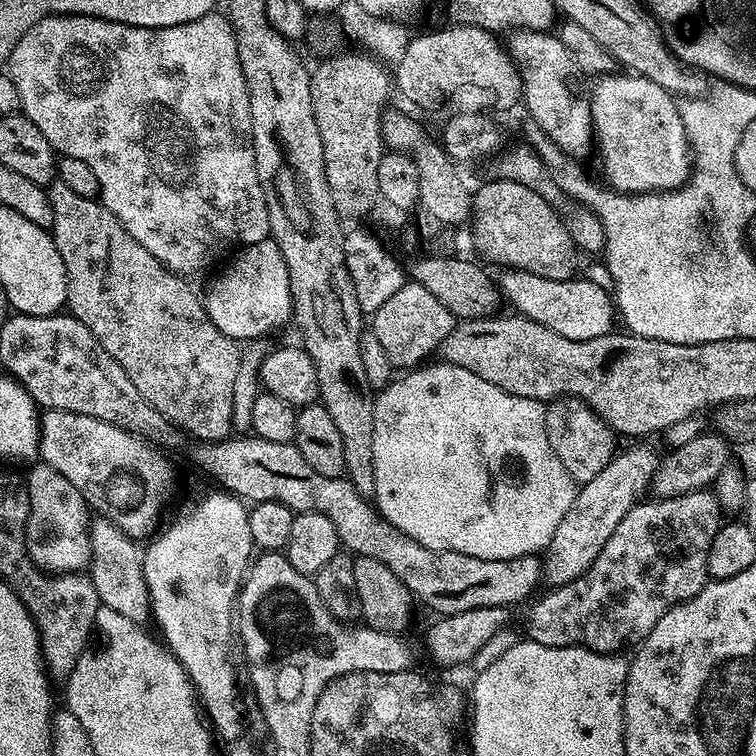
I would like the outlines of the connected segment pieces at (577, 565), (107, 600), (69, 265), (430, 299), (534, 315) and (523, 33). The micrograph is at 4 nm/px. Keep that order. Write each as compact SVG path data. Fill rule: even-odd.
M636 442L633 448L617 451L611 462L599 474L594 474L590 482L579 485L566 518L558 522L554 538L550 538L546 549L548 558L543 561L543 583L548 586L559 586L574 582L598 558L602 546L610 542L610 534L618 530L618 522L626 518L628 511L649 491L652 477L660 467L662 460L648 442Z
M111 518L93 519L92 563L90 575L100 595L100 603L110 610L118 610L126 618L141 626L149 623L152 614L152 599L144 573L144 554L133 537L127 536Z
M53 179L52 183L47 185L46 191L50 198L50 206L54 210L54 222L50 229L52 241L56 243L58 250L62 254L62 266L66 266L66 282L68 283L67 311L71 315L77 316L92 331L94 338L98 338L101 346L123 366L126 374L130 374L134 386L138 386L138 394L142 394L142 398L146 398L146 402L153 404L179 431L181 428L182 431L197 436L197 441L200 442L229 439L234 432L232 426L234 378L238 378L241 345L237 341L231 340L226 334L222 334L222 330L218 330L218 326L214 326L214 322L210 322L210 318L204 309L203 299L198 295L198 292L196 296L195 290L188 285L191 283L185 277L177 276L176 273L171 272L154 254L150 254L150 250L146 250L146 246L142 246L142 242L134 242L134 238L130 238L130 234L122 226L122 222L118 222L118 218L114 218L114 214L110 214L108 207L100 203L99 199L92 197L91 200L90 197L75 192L66 181L60 179Z
M406 282L402 286L402 290L391 295L370 316L370 330L374 334L374 338L378 338L382 350L386 350L386 358L390 358L393 369L396 370L411 370L421 367L431 357L428 355L439 349L441 342L446 338L446 334L450 334L453 327L454 318L450 314L450 310L446 310L446 306L442 306L442 302L438 302L438 298L434 298L434 294L430 294L430 290L426 290L426 286L415 282Z
M504 268L498 279L498 291L505 301L513 304L515 311L528 320L538 322L554 334L562 334L562 338L571 340L589 340L606 336L613 331L614 300L609 289L592 280L555 280L542 278L538 274L530 274L526 270Z
M529 28L511 29L507 36L505 52L519 73L522 104L530 114L531 123L538 125L566 156L581 158L587 152L591 153L594 148L591 103L578 90L578 70L559 37L549 31Z

